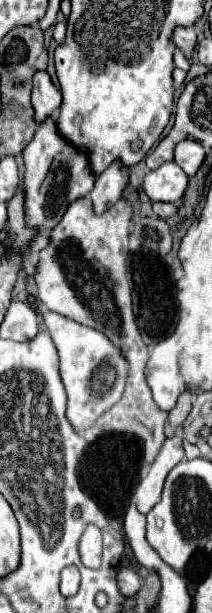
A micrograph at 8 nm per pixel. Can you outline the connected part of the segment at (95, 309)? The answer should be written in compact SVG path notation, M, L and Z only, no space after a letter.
M88 196L72 202L62 218L62 222L50 232L52 242L48 248L44 248L40 252L38 264L36 264L36 274L40 282L48 284L50 290L50 302L54 302L54 312L62 314L66 318L72 318L80 324L86 324L98 332L106 332L106 336L110 336L110 342L122 350L122 356L126 356L126 362L130 366L128 370L128 378L126 378L126 390L124 390L124 400L116 406L112 406L104 416L98 418L96 426L106 432L106 434L124 434L124 436L142 436L142 454L144 460L148 464L152 464L166 440L164 436L164 424L168 420L168 412L162 412L152 396L150 396L150 388L146 384L146 376L144 376L144 368L146 368L146 360L148 360L148 348L142 342L142 336L138 332L136 320L134 320L134 312L132 312L132 300L130 300L130 284L126 278L126 258L128 258L128 234L130 234L130 218L132 218L132 206L126 200L118 200L108 212L96 216L92 210L92 204L88 200Z

